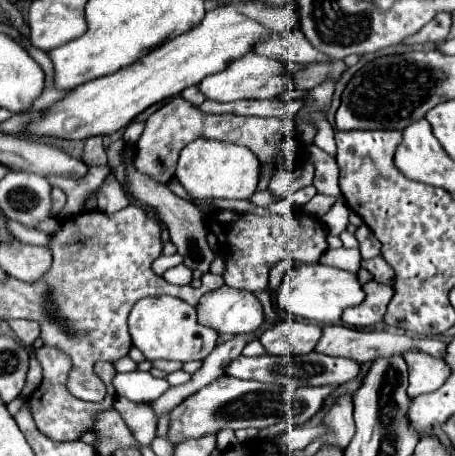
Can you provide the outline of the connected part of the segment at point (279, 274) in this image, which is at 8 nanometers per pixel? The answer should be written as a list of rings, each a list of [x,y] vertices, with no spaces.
[[[286,259],[277,263],[271,268],[269,273],[269,287],[268,291],[270,293],[275,292],[281,284],[281,280],[286,273],[292,266],[300,265],[299,262],[292,261],[291,259]]]

